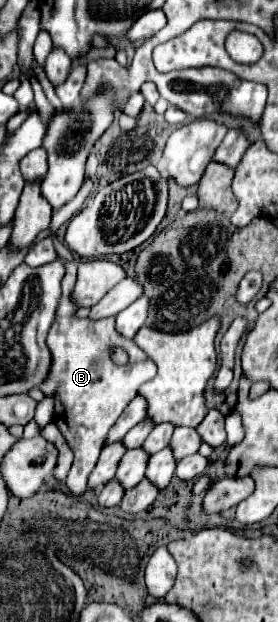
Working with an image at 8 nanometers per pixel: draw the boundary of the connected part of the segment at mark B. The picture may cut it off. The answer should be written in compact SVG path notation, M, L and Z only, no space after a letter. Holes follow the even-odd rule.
M60 256L58 260L62 260L66 266L66 276L62 280L60 308L46 338L46 344L52 352L52 368L48 372L48 380L40 384L40 390L44 396L56 398L52 422L60 428L62 436L74 452L74 464L68 472L66 486L74 496L82 496L86 492L88 474L100 456L110 426L136 396L138 388L156 376L156 364L152 364L152 360L144 356L144 352L132 340L116 334L114 318L74 318L76 308L68 298L76 282L76 262L66 262ZM112 348L126 350L128 362L124 366L114 364Z

